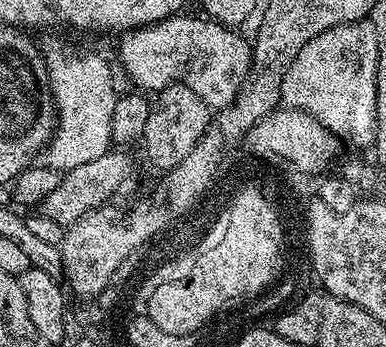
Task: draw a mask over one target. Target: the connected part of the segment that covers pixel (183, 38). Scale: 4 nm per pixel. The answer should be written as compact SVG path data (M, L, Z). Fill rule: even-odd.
M183 16L166 17L122 34L118 38L119 61L124 71L140 85L136 85L140 90L158 91L167 85L184 85L201 95L212 111L229 107L251 69L252 42L239 34L242 32L206 16Z

